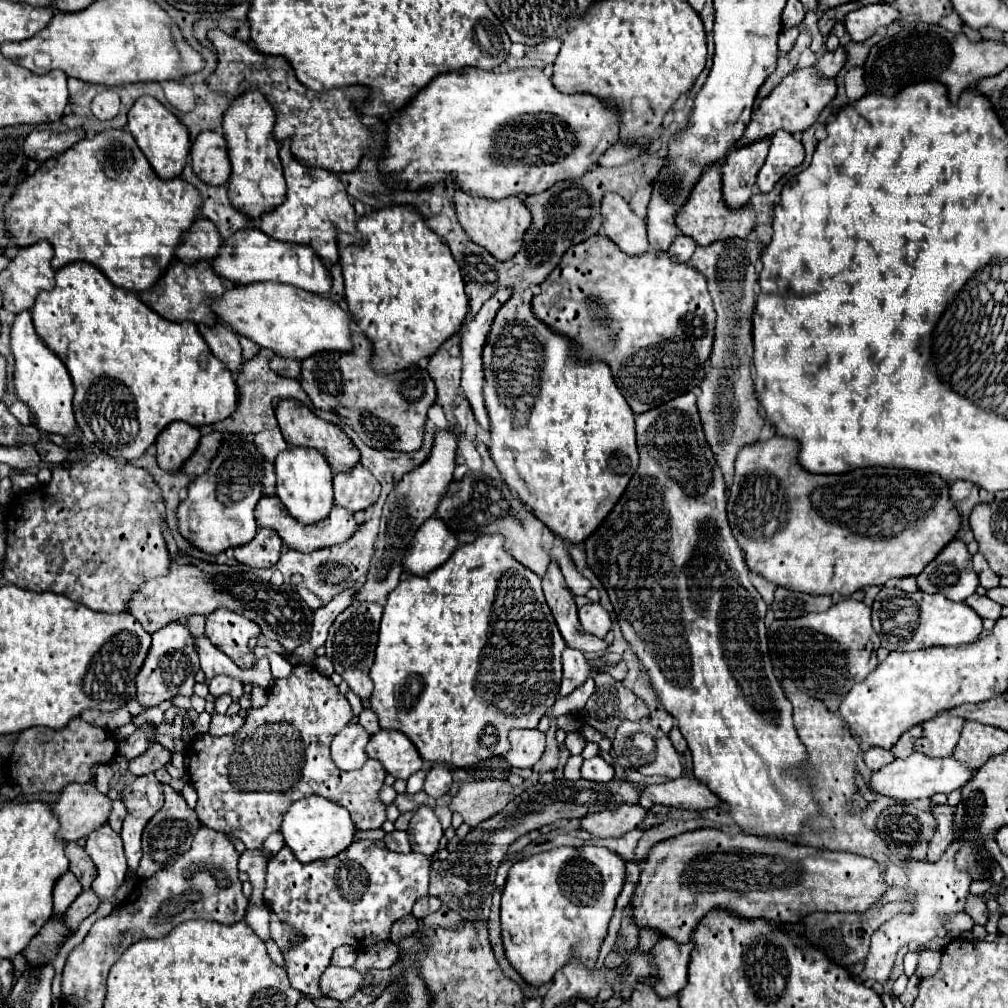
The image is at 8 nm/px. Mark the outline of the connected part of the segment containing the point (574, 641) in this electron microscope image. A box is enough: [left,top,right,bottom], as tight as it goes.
[543,563,607,651]

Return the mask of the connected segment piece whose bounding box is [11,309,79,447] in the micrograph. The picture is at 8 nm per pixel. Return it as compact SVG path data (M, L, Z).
M21 311L15 315L15 321L11 325L11 353L15 357L15 393L29 405L33 423L49 433L61 433L71 443L79 443L75 435L75 417L71 409L73 401L73 383L65 369L65 365L59 361L59 357L45 345L45 341L39 337L33 325L31 311Z

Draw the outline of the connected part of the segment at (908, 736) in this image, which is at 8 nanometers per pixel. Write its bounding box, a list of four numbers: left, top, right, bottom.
[893,725,923,757]

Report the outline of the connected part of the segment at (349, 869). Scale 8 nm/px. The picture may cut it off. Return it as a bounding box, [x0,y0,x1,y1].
[265,841,431,999]

